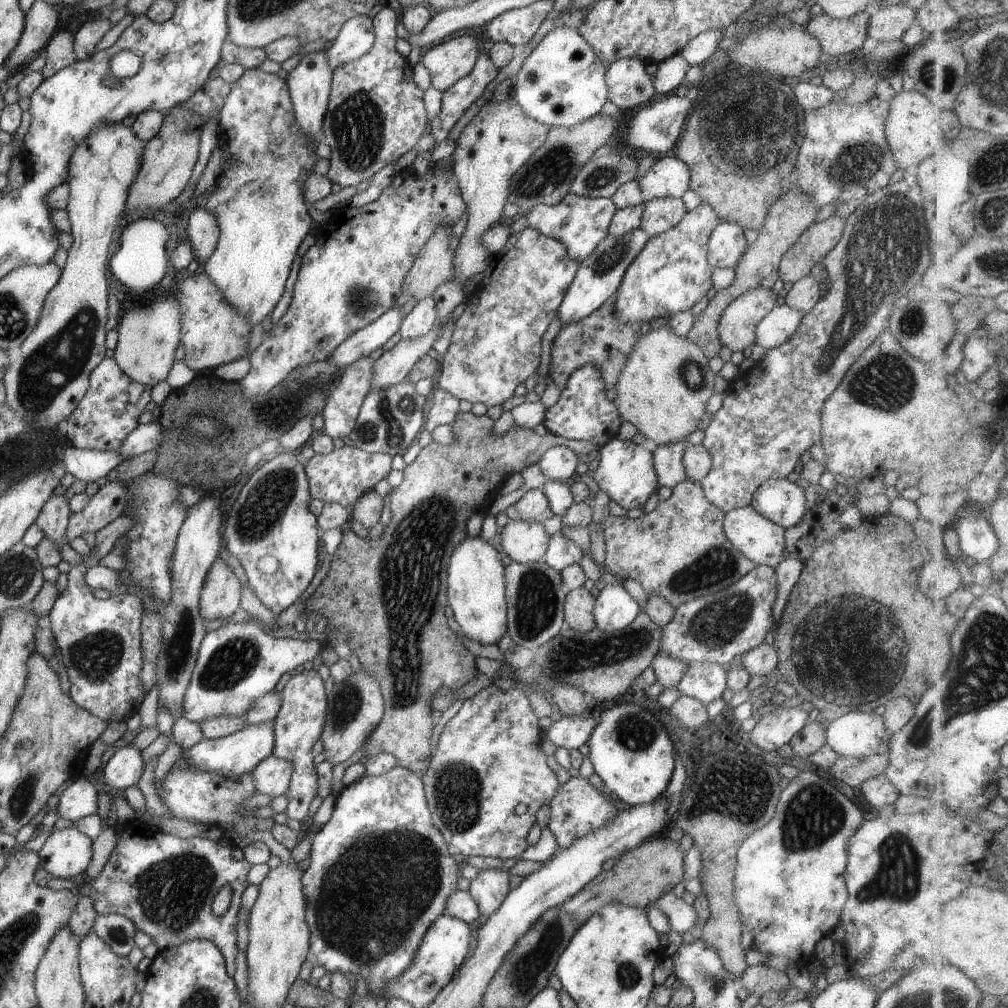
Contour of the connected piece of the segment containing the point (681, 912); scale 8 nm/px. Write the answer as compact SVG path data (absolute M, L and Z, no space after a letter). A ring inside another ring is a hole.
M672 891L659 896L645 909L649 910L653 906L659 908L667 916L670 930L677 932L678 935L682 935L683 932L687 932L695 926L697 914L695 914L692 905L685 904L682 898L678 898Z

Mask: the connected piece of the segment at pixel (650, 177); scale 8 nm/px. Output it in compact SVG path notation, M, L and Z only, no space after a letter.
M671 154L657 158L637 184L644 202L667 197L680 199L688 189L689 179L688 166Z

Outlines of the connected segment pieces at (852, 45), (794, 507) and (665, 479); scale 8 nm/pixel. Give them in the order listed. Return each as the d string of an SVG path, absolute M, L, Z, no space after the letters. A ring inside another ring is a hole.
M867 8L844 19L833 18L825 13L820 16L812 15L803 27L809 36L819 42L825 59L847 52L861 52L872 12Z
M786 479L766 480L752 494L750 507L784 529L799 522L805 512L803 489Z
M693 430L687 438L679 440L677 444L656 446L652 452L653 466L657 475L658 487L666 486L672 489L686 478L683 464L683 450L689 445L699 445L703 440L703 431Z

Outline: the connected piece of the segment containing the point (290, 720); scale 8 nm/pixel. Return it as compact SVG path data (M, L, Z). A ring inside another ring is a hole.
M316 669L304 670L287 680L280 692L280 697L281 704L273 719L272 754L277 758L285 758L293 764L291 780L284 792L287 806L283 812L287 818L300 821L307 814L309 803L317 792L316 765L313 763L311 746L319 739L323 720L325 720L326 692L324 680L319 678Z

